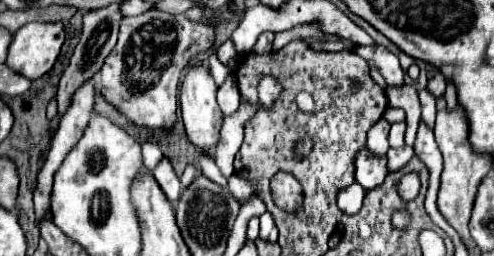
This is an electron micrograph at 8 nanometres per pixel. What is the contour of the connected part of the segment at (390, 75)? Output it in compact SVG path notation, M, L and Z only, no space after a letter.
M378 45L378 47L374 47L374 51L370 51L370 47L362 47L360 55L364 59L376 61L376 65L380 67L388 85L402 85L404 83L404 73L402 73L402 67L398 63L398 57L392 55L390 51L386 51L384 47Z

